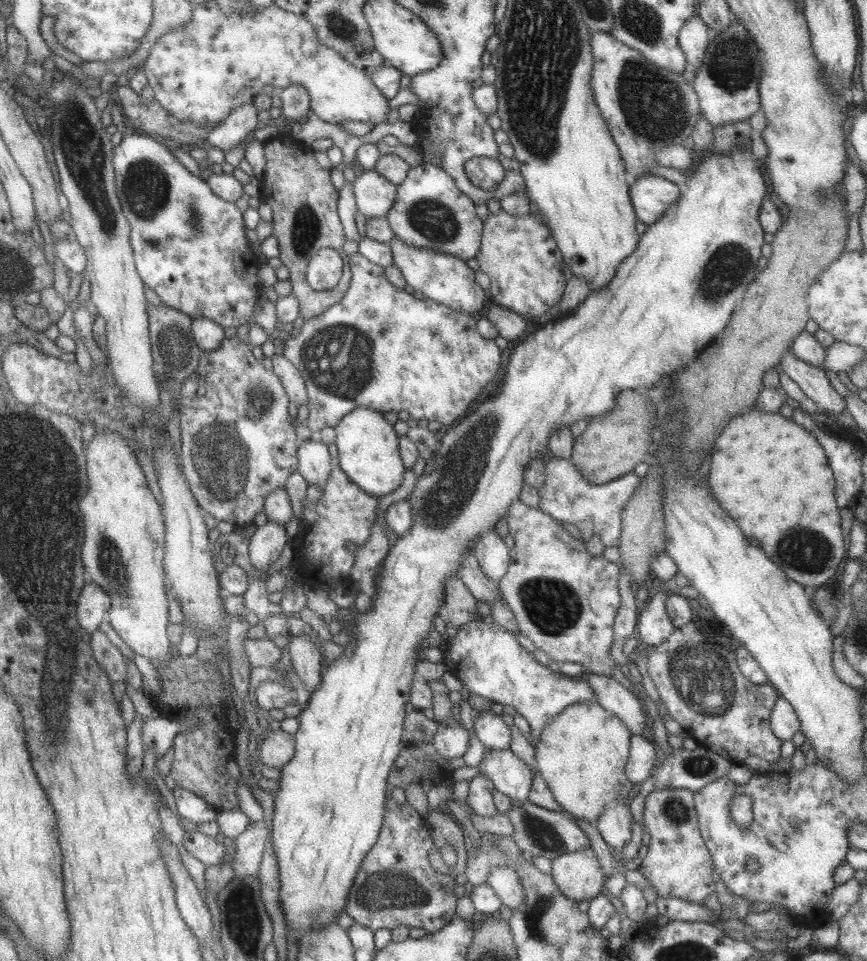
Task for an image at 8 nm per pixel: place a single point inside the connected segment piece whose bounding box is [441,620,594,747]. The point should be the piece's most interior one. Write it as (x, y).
(495, 664)

